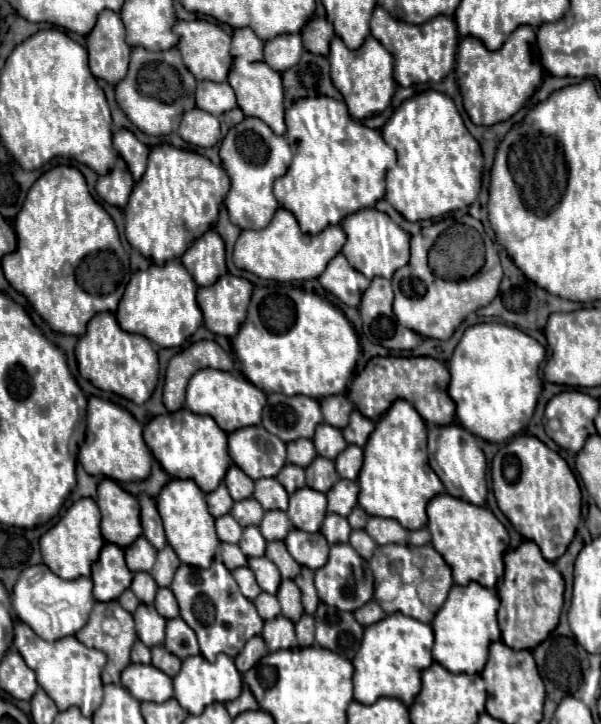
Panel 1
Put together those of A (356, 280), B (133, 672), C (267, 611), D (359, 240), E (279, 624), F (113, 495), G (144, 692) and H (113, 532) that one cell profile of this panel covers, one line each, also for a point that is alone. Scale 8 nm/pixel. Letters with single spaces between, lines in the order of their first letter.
A
B G
C
D
E
F H

